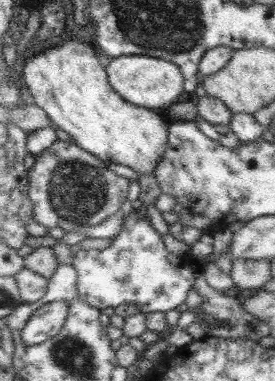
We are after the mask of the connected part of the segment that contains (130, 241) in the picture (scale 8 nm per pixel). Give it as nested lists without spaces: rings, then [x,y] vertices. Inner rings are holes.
[[[132,211],[123,217],[121,231],[112,239],[111,245],[103,249],[79,250],[75,248],[73,258],[69,262],[78,274],[77,293],[79,299],[95,308],[115,308],[121,304],[133,304],[139,313],[167,312],[175,310],[185,302],[189,290],[194,288],[199,269],[199,261],[189,252],[183,256],[169,252],[161,239],[161,234],[151,225],[150,218]]]

